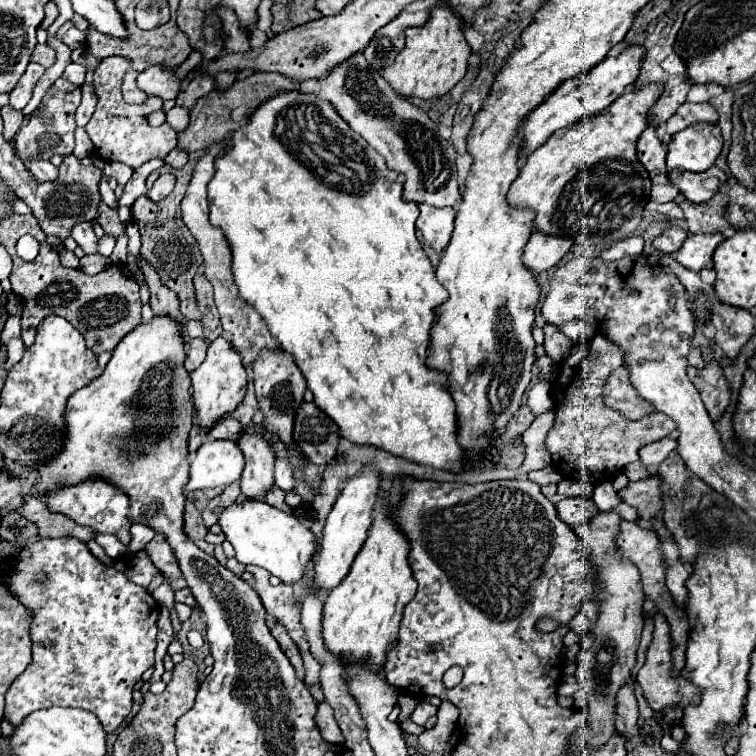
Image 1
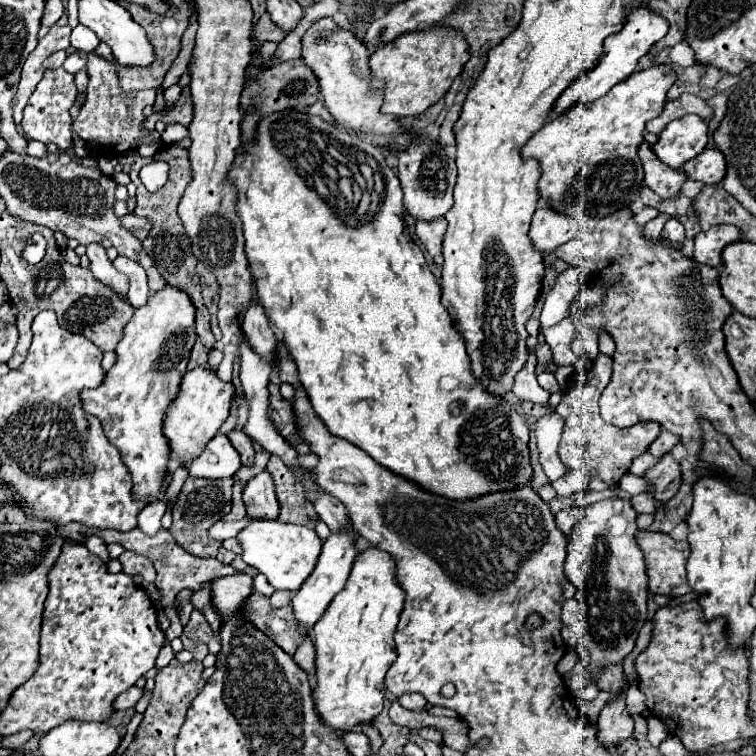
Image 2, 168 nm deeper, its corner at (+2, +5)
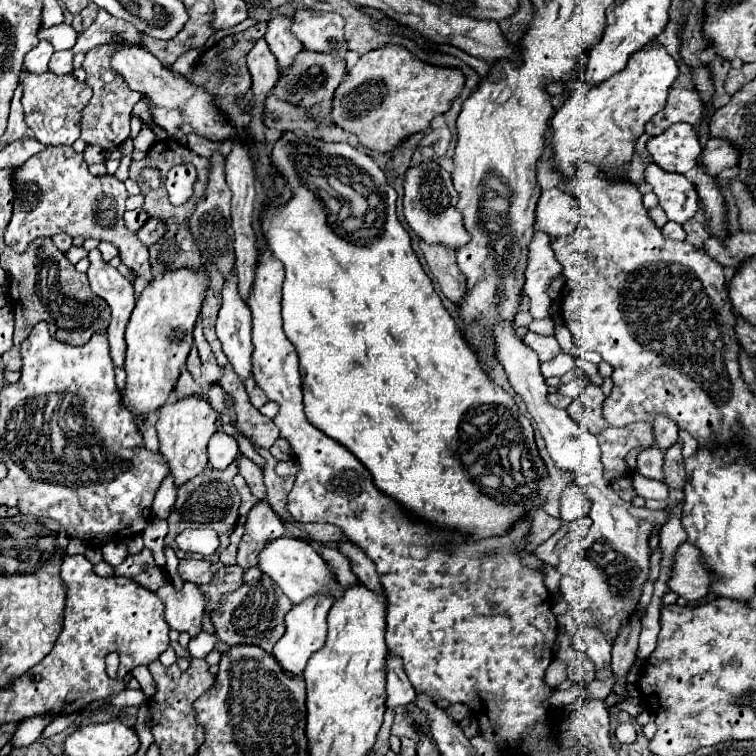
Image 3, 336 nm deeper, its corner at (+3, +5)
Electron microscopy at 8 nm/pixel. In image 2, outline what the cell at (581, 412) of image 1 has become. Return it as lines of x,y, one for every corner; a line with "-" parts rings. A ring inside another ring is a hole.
599,352
599,356
591,362
591,368
585,374
575,372
565,388
563,400
557,406
557,412
565,418
565,430
559,444
559,458
565,464
567,472
563,478
553,482
553,488
559,496
573,496
583,494
589,482
593,480
591,474
585,474
585,464
595,470
595,478
605,480
607,484
617,484
617,480
629,472
633,458
643,454
649,444
659,436
661,426
657,422
641,422
631,428
617,428
607,424
599,416
600,396
609,383
613,367
613,358

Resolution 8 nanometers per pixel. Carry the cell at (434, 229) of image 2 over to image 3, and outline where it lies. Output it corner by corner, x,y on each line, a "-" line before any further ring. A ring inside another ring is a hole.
420,242
420,250
424,252
426,264
428,264
430,272
436,276
444,296
452,304
458,304
462,300
462,296
466,294
466,278
458,270
454,252
444,246
432,246
426,242

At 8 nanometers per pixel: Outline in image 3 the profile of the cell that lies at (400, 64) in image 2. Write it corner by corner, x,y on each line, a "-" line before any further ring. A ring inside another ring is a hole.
388,44
360,56
354,68
348,70
334,92
330,120
356,136
358,146
386,154
402,146
408,136
426,132
434,116
450,110
462,88
464,74
460,70
424,64
406,48

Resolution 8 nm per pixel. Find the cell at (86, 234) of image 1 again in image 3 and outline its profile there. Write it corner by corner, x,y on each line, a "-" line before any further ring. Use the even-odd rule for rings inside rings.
98,248
90,250
88,258
90,258
90,270
88,270
90,288
94,294
104,298
112,310
112,320
108,326
110,356
116,368
124,368
124,352
126,352
124,330
134,310
134,288
116,268
102,262

